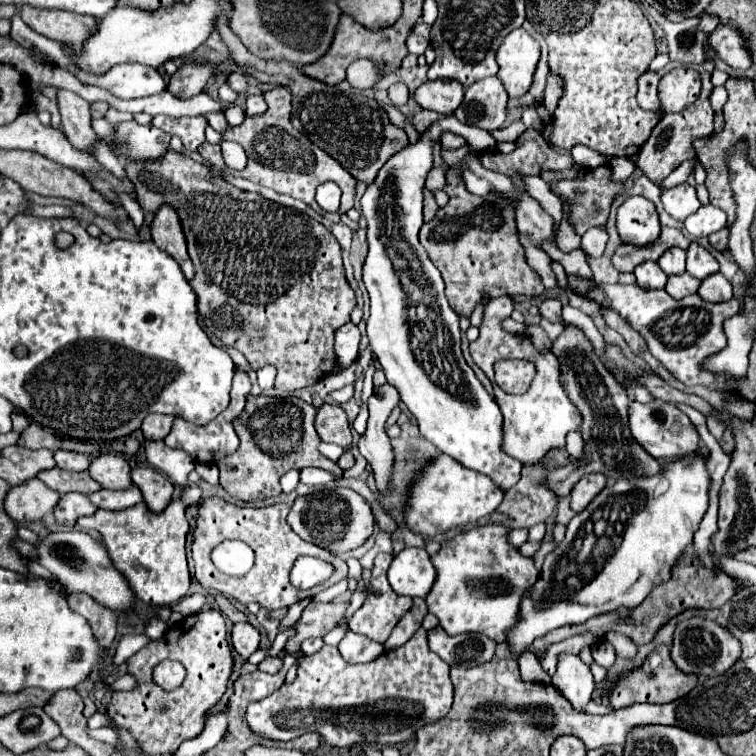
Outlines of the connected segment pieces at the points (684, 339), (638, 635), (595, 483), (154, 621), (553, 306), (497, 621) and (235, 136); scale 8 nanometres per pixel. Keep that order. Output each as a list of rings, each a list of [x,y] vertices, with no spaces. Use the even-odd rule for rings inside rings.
[[[591,281],[583,297],[597,303],[603,309],[617,311],[647,341],[647,349],[651,351],[651,355],[659,359],[681,383],[705,385],[711,389],[723,387],[723,377],[701,371],[699,361],[725,347],[727,339],[723,333],[723,321],[741,311],[737,299],[725,303],[709,303],[703,301],[699,295],[689,295],[685,299],[675,301],[665,289],[647,291],[639,285],[605,285],[595,281]]]
[[[683,555],[671,575],[671,579],[667,583],[661,583],[657,585],[651,595],[647,595],[647,599],[629,611],[627,615],[627,623],[623,619],[617,619],[617,613],[609,613],[609,615],[599,615],[595,619],[589,619],[587,623],[583,625],[575,625],[575,627],[561,627],[561,629],[555,629],[551,633],[547,633],[543,639],[537,639],[533,641],[531,645],[531,651],[539,657],[541,661],[541,655],[543,651],[551,645],[551,643],[557,643],[557,641],[563,641],[575,633],[585,633],[585,631],[593,631],[597,635],[603,635],[605,631],[619,631],[623,635],[627,635],[635,645],[647,645],[655,639],[657,631],[671,619],[671,617],[677,617],[679,613],[687,611],[687,609],[719,609],[723,607],[737,591],[737,583],[727,577],[723,571],[719,573],[713,573],[711,567],[705,567],[699,559],[695,557],[689,557],[689,555]],[[687,605],[687,607],[685,607]]]
[[[583,475],[583,479],[571,491],[571,509],[575,513],[583,511],[593,501],[593,497],[603,489],[605,483],[605,475]]]
[[[152,617],[146,623],[145,634],[152,640],[160,639],[166,631],[167,625],[157,617]]]
[[[545,299],[545,301],[541,301],[539,303],[539,311],[541,311],[543,319],[549,319],[553,323],[565,325],[565,321],[561,317],[561,303],[557,299]]]
[[[483,525],[473,527],[453,539],[447,539],[441,543],[441,551],[431,557],[433,565],[437,569],[437,579],[429,595],[425,597],[429,613],[433,613],[439,619],[439,625],[449,635],[459,633],[483,633],[489,639],[495,639],[497,643],[505,641],[505,631],[515,625],[517,613],[519,613],[519,601],[521,595],[531,589],[531,585],[537,581],[539,571],[533,567],[533,559],[523,557],[515,547],[507,543],[507,527],[501,525]]]
[[[275,87],[275,89],[267,89],[265,93],[265,101],[269,105],[269,109],[263,115],[255,115],[255,117],[245,117],[245,123],[239,127],[229,127],[223,135],[223,139],[227,141],[237,141],[247,157],[249,163],[243,171],[233,171],[225,165],[223,161],[223,153],[219,145],[211,145],[211,143],[203,143],[199,147],[199,153],[211,161],[211,173],[213,175],[221,175],[223,173],[231,173],[237,177],[245,177],[249,181],[261,183],[263,187],[269,187],[277,193],[283,195],[291,195],[295,199],[305,201],[311,209],[315,209],[317,213],[323,213],[325,219],[329,219],[331,223],[339,221],[339,213],[347,213],[354,206],[355,197],[355,179],[333,159],[329,157],[325,151],[321,151],[317,145],[313,145],[305,135],[301,135],[293,125],[291,125],[291,93],[285,87]],[[325,181],[333,181],[339,185],[339,189],[343,191],[343,205],[339,213],[327,213],[321,211],[321,207],[315,201],[315,189],[325,183]]]

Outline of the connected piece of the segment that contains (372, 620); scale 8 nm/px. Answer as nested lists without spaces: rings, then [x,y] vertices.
[[[379,553],[375,557],[375,565],[371,569],[373,577],[371,577],[371,593],[367,595],[367,601],[361,605],[359,611],[353,613],[353,617],[349,619],[349,629],[351,631],[357,631],[357,633],[363,633],[379,643],[385,643],[387,637],[391,635],[393,627],[399,623],[399,619],[411,609],[411,597],[399,597],[395,595],[395,591],[391,589],[389,581],[387,581],[387,569],[393,561],[393,555],[387,555],[387,553]]]

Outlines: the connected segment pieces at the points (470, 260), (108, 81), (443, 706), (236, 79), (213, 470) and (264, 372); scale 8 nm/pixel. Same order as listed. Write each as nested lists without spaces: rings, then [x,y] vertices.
[[[449,167],[445,193],[449,195],[449,203],[439,209],[439,213],[421,227],[419,241],[427,249],[431,261],[441,271],[445,281],[445,295],[455,313],[471,315],[473,307],[481,303],[481,295],[489,293],[491,297],[501,295],[541,295],[545,291],[539,275],[531,271],[523,245],[519,243],[519,231],[515,227],[515,201],[499,199],[499,195],[471,195],[463,183],[461,167]]]
[[[121,63],[105,71],[103,75],[91,75],[89,71],[71,71],[83,83],[97,85],[107,89],[119,99],[137,99],[155,95],[157,91],[167,89],[167,81],[161,71],[153,71],[153,67],[143,67],[139,63]]]
[[[421,627],[403,647],[385,651],[379,659],[365,665],[351,665],[339,655],[337,647],[323,645],[317,653],[303,657],[293,683],[283,683],[283,687],[267,699],[251,703],[247,707],[247,721],[255,733],[275,741],[289,741],[313,731],[333,747],[353,747],[361,743],[401,745],[411,741],[419,727],[443,719],[453,705],[453,697],[449,665],[429,649],[427,631]]]
[[[231,73],[229,77],[227,77],[227,83],[229,83],[229,87],[233,89],[233,91],[237,91],[237,93],[245,93],[247,91],[247,87],[249,87],[249,83],[247,83],[247,75],[243,75],[243,73]]]
[[[197,463],[195,471],[211,485],[219,485],[219,469],[217,465],[205,465],[205,463]]]
[[[267,365],[263,369],[257,371],[257,379],[259,379],[259,387],[261,389],[271,389],[275,383],[275,367]]]

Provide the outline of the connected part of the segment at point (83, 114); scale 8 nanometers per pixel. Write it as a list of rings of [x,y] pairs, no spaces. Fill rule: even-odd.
[[[57,91],[57,107],[63,121],[63,131],[67,139],[77,147],[87,151],[87,147],[97,139],[91,129],[89,103],[75,95],[73,91]]]

